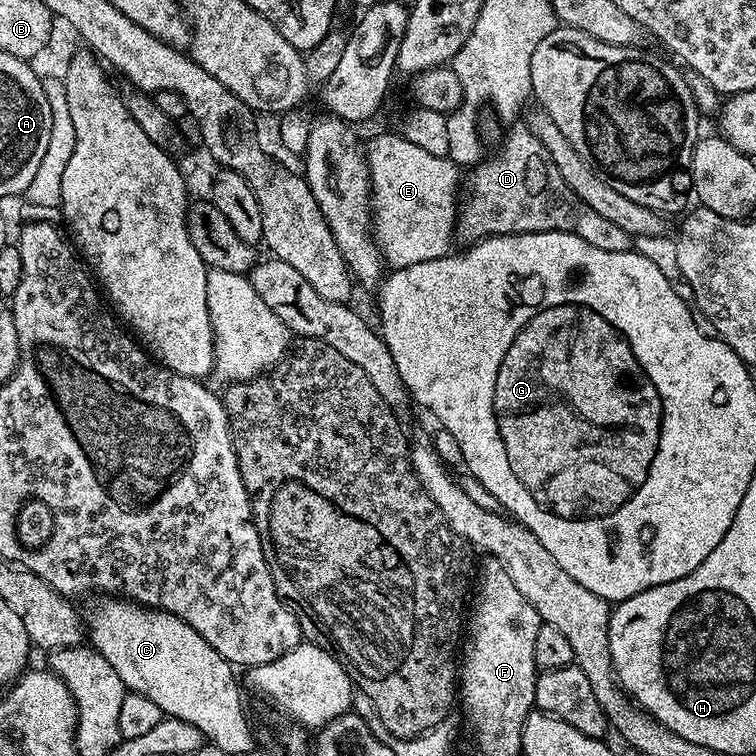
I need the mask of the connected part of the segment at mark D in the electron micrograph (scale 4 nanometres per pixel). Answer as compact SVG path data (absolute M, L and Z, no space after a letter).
M527 126L518 127L513 127L513 132L505 138L504 148L498 149L492 157L482 159L467 173L466 187L463 189L456 213L455 239L465 240L463 243L471 246L488 236L527 232L572 232L578 238L590 242L590 246L598 246L598 250L629 251L634 244L633 237L629 236L626 230L622 230L622 226L614 226L614 222L602 218L598 210L590 210L590 206L586 206L586 202L582 202L582 198L578 198L578 194L574 194L574 190L566 186L566 178L562 178L546 146L542 146L532 129Z

